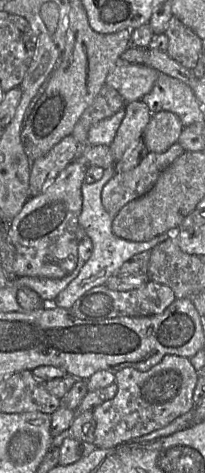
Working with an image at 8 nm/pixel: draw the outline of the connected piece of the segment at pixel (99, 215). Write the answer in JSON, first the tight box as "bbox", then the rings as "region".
{"bbox":[54,167,173,310],"region":[[[108,167],[104,169],[103,176],[93,183],[84,182],[82,188],[82,209],[79,216],[79,225],[84,229],[86,235],[89,236],[93,244],[93,252],[79,274],[73,279],[68,286],[59,293],[54,303],[56,306],[70,310],[75,301],[90,289],[105,285],[106,281],[117,274],[119,268],[124,262],[132,258],[134,255],[144,251],[150,251],[157,244],[168,238],[173,238],[173,231],[160,234],[150,240],[135,242],[125,240],[116,236],[112,231],[112,222],[114,216],[109,214],[102,204],[101,194],[104,185],[114,176],[115,168]]]}

